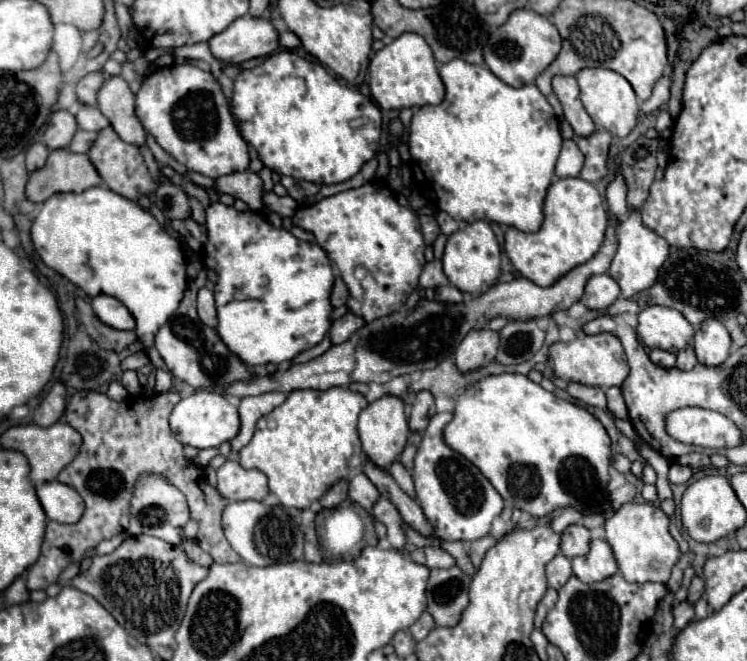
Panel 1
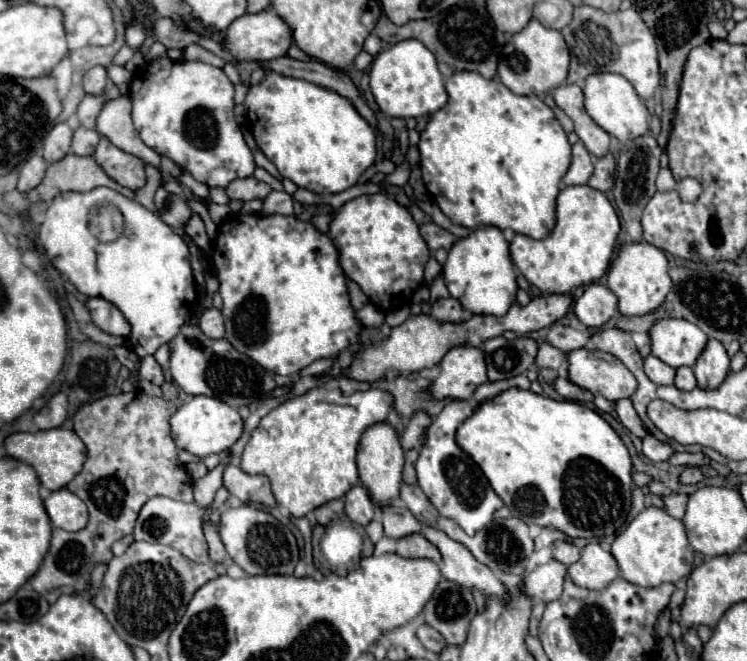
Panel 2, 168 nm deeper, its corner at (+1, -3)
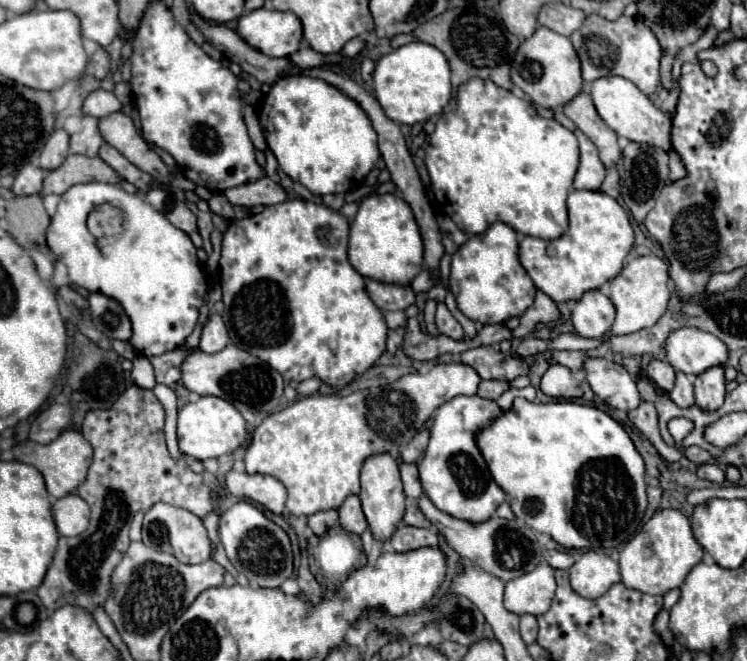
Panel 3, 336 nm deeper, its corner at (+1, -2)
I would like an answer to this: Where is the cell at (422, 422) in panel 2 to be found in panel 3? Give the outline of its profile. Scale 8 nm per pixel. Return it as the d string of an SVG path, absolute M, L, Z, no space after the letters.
M419 431L419 433L409 441L409 445L405 445L405 449L401 449L401 459L403 459L405 463L419 463L421 457L425 455L427 443L429 443L429 431Z

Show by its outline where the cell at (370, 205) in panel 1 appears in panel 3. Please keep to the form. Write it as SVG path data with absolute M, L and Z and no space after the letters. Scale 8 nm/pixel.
M371 195L359 205L349 231L349 261L369 279L409 285L423 265L423 241L411 207L397 195Z

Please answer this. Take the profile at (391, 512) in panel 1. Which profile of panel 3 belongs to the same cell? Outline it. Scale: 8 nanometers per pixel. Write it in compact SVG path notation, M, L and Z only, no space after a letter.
M409 503L405 509L405 517L403 517L405 525L413 525L413 527L431 527L431 521L419 511L419 507L415 503Z

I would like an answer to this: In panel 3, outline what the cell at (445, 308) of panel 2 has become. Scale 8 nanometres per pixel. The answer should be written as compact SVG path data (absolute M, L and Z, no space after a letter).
M437 303L435 323L437 323L437 329L439 329L441 335L447 335L447 337L451 337L455 341L461 341L463 339L463 329L457 323L457 319L449 313L449 309L445 307L445 303Z

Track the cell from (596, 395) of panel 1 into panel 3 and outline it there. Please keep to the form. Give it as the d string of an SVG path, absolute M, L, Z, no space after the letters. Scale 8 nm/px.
M551 365L541 377L541 391L549 397L575 399L583 395L579 381L571 375L571 371L563 365Z

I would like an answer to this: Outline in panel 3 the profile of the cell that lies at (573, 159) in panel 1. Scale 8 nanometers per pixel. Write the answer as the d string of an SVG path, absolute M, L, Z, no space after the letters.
M577 129L575 137L579 139L581 147L581 161L579 171L575 175L575 189L591 189L597 191L605 179L605 165L599 159L597 147Z

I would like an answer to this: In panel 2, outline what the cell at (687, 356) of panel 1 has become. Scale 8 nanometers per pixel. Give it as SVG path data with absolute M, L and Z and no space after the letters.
M681 366L677 370L677 376L675 376L675 386L681 388L681 390L693 390L697 386L697 380L695 380L695 374L689 366Z

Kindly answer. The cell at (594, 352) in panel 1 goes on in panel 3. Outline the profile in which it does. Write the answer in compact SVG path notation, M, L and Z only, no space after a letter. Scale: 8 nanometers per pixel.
M587 359L585 371L593 393L607 405L621 411L633 411L639 407L641 395L637 383L621 365L607 359Z

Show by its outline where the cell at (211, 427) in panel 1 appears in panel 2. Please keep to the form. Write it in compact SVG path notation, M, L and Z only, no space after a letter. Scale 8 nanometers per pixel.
M193 396L189 402L179 406L177 412L171 416L171 436L177 448L187 450L189 454L195 454L199 458L229 450L237 442L241 432L243 432L243 418L239 416L239 412L229 404L211 396Z

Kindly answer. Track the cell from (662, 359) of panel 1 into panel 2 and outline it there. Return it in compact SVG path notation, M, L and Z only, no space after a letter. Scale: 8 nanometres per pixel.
M651 354L645 358L645 374L655 384L673 384L675 380L675 368Z

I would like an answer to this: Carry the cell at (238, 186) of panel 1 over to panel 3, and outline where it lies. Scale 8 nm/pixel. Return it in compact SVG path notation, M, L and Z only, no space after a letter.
M269 177L251 181L251 183L243 183L239 187L231 187L223 195L229 199L231 205L243 205L243 207L275 205L275 203L283 203L287 199L285 189Z

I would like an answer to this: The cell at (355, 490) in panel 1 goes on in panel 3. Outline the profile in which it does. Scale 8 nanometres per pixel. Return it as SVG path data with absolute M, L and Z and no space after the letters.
M349 495L345 503L339 507L339 523L345 531L361 535L367 529L367 519L361 509L361 501L357 495Z

